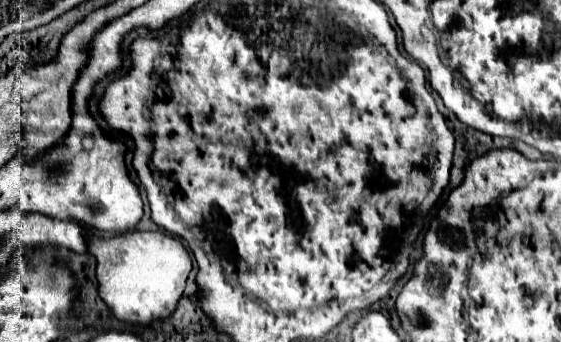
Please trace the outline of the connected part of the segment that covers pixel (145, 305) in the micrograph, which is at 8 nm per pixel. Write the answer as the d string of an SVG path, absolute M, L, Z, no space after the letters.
M129 231L107 241L93 237L89 247L97 257L99 295L119 321L151 323L175 311L191 273L191 257L181 239L161 231Z

